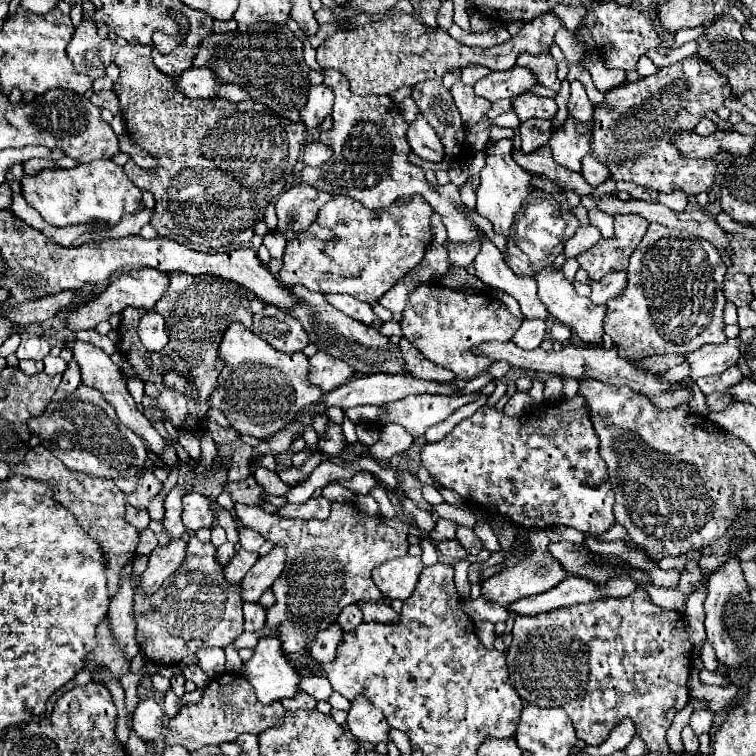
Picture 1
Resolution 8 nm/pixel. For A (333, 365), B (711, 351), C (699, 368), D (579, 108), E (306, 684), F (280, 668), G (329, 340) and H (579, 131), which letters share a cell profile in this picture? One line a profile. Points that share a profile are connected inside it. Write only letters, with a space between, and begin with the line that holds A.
A
B C
D
E
F
G
H

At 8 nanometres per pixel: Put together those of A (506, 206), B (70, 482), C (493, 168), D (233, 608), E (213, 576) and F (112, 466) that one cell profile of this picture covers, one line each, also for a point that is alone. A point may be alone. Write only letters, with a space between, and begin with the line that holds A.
A C
B
D E
F

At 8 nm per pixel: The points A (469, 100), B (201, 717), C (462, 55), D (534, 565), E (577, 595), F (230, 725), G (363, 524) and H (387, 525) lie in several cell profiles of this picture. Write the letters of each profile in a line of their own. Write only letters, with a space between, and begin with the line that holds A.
A
B F
C
D
E
G H

